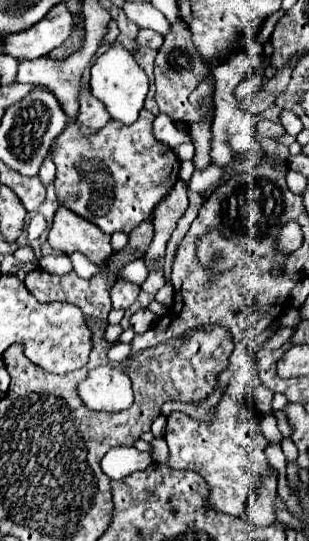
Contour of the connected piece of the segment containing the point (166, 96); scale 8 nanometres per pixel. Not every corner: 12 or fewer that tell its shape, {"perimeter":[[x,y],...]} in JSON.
{"perimeter":[[184,21],[158,51],[156,103],[178,123],[214,113],[214,93],[196,111],[188,95],[210,67]]}

